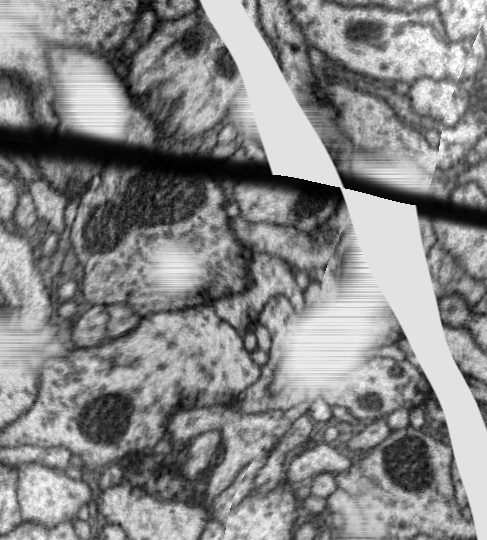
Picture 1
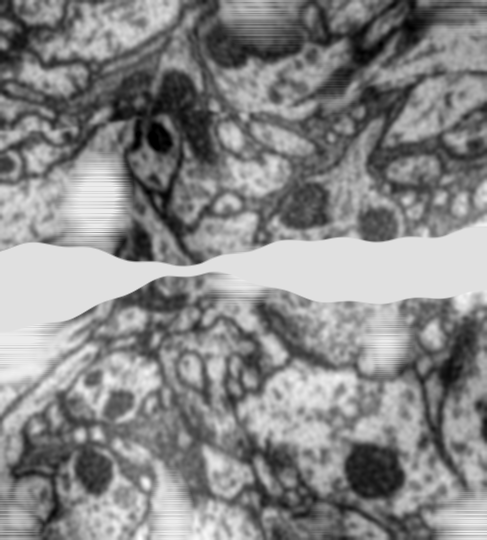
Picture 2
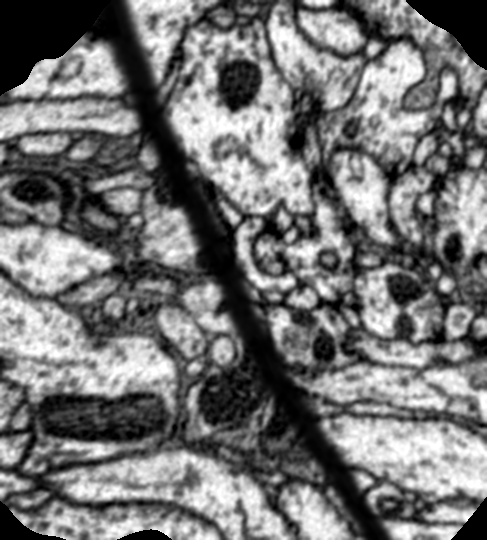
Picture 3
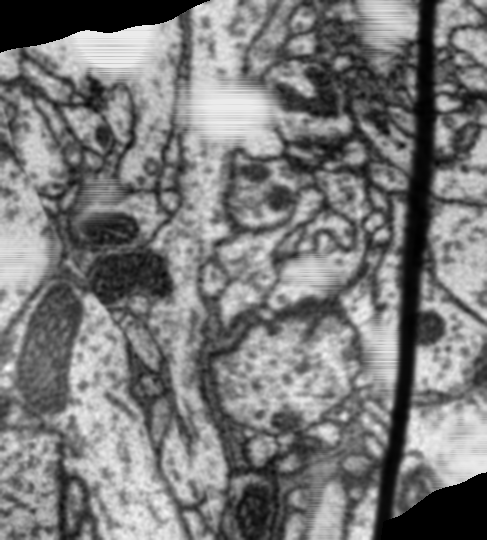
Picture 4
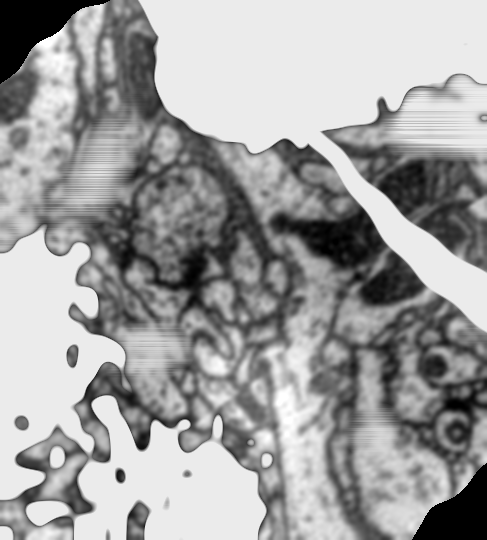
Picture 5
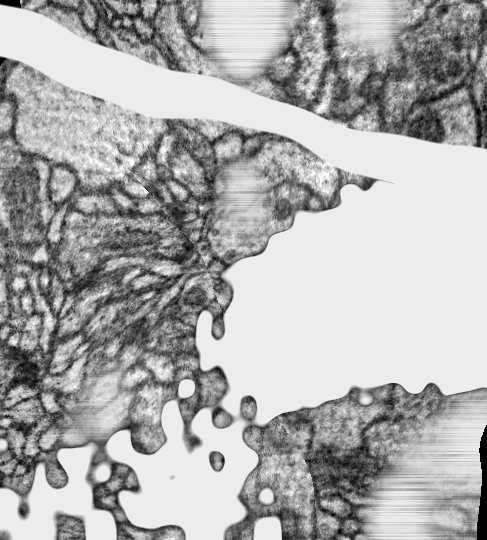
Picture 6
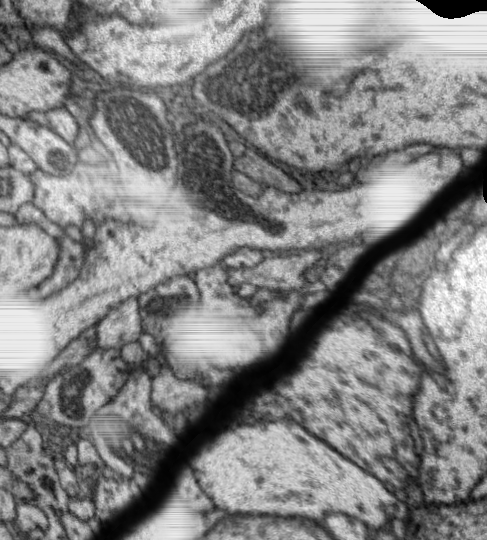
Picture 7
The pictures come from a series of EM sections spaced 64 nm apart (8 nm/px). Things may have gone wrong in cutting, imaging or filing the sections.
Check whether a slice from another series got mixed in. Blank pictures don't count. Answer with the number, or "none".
6

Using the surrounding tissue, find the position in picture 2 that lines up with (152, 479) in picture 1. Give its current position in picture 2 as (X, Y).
(316, 521)

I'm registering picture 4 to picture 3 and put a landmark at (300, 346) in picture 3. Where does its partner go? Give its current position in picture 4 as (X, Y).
(246, 192)

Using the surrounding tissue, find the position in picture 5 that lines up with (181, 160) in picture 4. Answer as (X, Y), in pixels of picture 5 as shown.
(325, 405)

